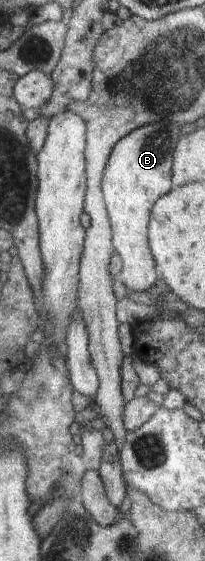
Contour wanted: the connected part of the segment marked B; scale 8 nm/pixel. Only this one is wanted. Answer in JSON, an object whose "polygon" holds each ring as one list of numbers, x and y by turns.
{"polygon":[[166,122,136,128,116,143,104,169,102,194,111,222,112,246,122,260,120,280,130,292,153,291,157,282,148,236,150,210,173,186,173,154,181,135,180,128]]}

